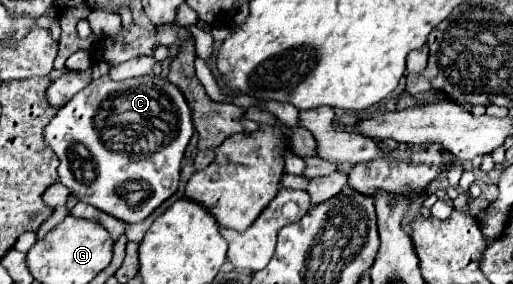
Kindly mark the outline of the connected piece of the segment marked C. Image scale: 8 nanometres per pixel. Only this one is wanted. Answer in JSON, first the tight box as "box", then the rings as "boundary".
{"box":[45,75,191,223],"boundary":[[[103,75],[81,89],[45,127],[45,139],[61,161],[57,169],[59,181],[69,187],[79,201],[85,201],[125,223],[143,221],[177,191],[181,159],[191,137],[191,107],[183,93],[161,75],[145,75],[125,81],[113,81],[109,75]]]}

